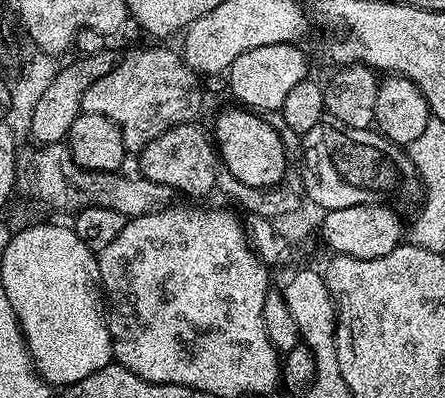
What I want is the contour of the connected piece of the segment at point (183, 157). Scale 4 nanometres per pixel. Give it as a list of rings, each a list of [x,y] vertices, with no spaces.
[[[193,121],[172,126],[165,130],[156,140],[152,140],[137,155],[141,177],[156,184],[170,186],[179,195],[187,194],[187,199],[202,200],[205,194],[215,193],[215,182],[220,169],[220,159],[211,135]]]

